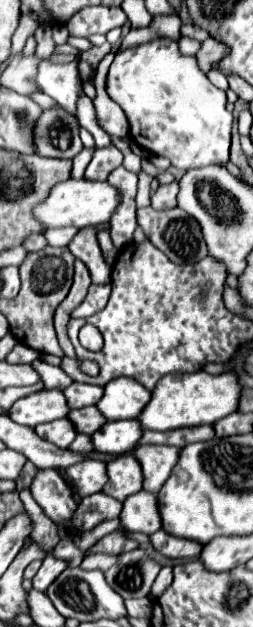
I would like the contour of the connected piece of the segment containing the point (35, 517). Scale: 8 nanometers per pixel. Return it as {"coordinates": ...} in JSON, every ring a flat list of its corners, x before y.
{"coordinates":[[22,490,20,492,20,500,24,502,26,506,26,512,34,524,34,530,32,530,32,540,44,550,44,552,50,552,56,544,58,544,58,534,56,534,56,524,52,520,48,520,48,516,44,516,44,510,40,508,40,504,36,504,36,500,32,498,30,490]]}

